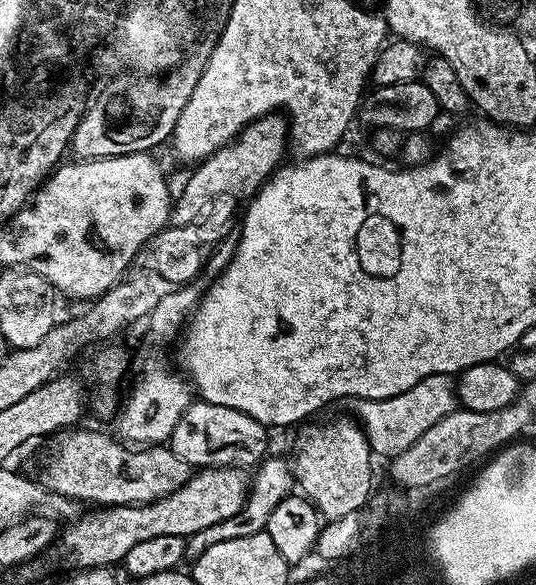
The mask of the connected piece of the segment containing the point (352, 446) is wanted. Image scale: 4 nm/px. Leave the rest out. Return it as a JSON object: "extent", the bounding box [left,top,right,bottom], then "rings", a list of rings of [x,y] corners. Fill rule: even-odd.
{"extent":[292,416,376,522],"rings":[[[347,416],[303,424],[294,441],[292,470],[297,488],[327,522],[364,510],[376,485],[369,440],[359,422]]]}

